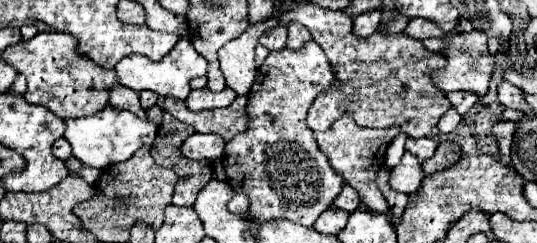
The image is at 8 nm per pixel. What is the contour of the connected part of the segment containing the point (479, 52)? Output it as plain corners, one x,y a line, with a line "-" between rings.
473,30
473,32
467,32
467,34
455,34
451,38
451,44
447,44
447,48
443,48
443,42
439,38
427,38
427,40
423,40
423,44
429,50
441,52
447,58
447,66
443,70
433,72
433,80
443,92
463,90
463,92
473,92
477,96
483,96
487,92
493,70
495,70
495,56
489,52
487,36
483,32

